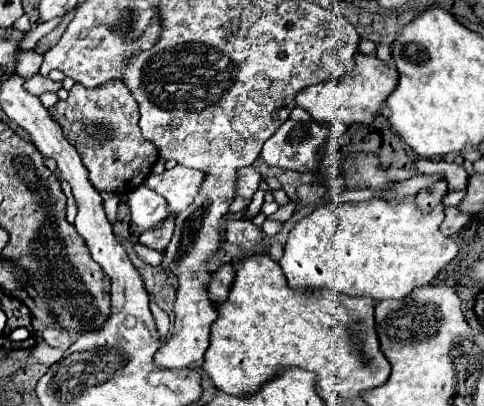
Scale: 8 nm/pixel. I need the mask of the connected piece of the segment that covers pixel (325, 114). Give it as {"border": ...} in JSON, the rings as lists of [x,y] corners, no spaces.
{"border":[[[358,54],[354,56],[354,68],[346,72],[346,76],[338,80],[326,80],[322,84],[306,86],[296,96],[296,106],[304,108],[316,122],[326,124],[370,124],[374,116],[378,114],[380,106],[388,98],[388,94],[394,90],[394,84],[398,82],[398,72],[394,66],[388,66],[386,62],[378,60],[374,54]]]}

